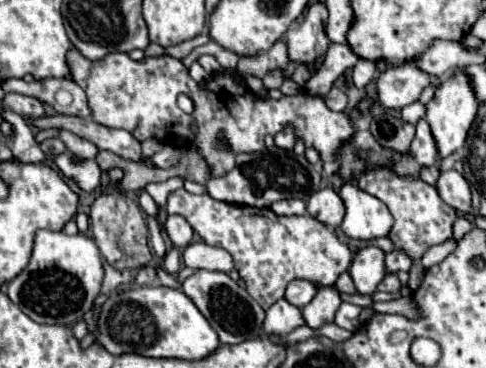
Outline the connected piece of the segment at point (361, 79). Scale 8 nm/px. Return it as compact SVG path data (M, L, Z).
M359 59L357 65L353 67L353 85L357 89L363 89L375 75L377 71L377 65L373 61L365 61L365 59Z

